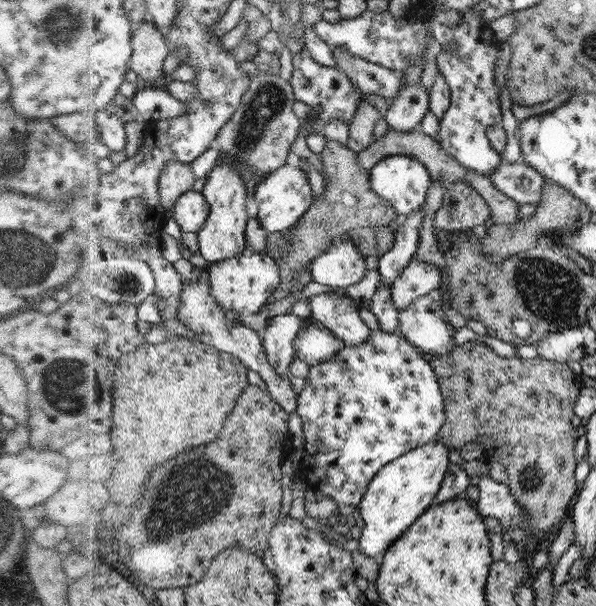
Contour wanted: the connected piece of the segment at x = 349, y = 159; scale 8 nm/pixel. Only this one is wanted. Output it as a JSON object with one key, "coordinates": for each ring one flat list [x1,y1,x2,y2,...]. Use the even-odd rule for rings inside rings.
{"coordinates":[[328,138,328,141,329,144,320,157,323,167,325,167,325,173,327,173,327,193,323,197,315,197,315,203,308,215,293,230,293,247,290,255,285,258,277,258,281,266,281,273,284,275,284,283,269,304,291,295,289,292,292,292,292,288,295,286,296,275,309,270,312,263,324,255,335,242,350,239,350,231,353,229,391,226,400,217,389,202,381,199,375,191,370,189,370,171,361,171,361,165,356,162,356,153,341,142,331,140,331,138]]}

